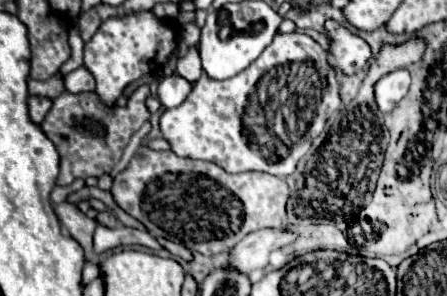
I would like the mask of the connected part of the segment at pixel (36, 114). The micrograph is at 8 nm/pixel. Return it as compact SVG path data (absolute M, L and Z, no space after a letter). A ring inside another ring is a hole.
M31 96L29 98L29 118L33 124L41 126L45 114L49 112L51 108L51 100L49 98L39 98L39 96Z

